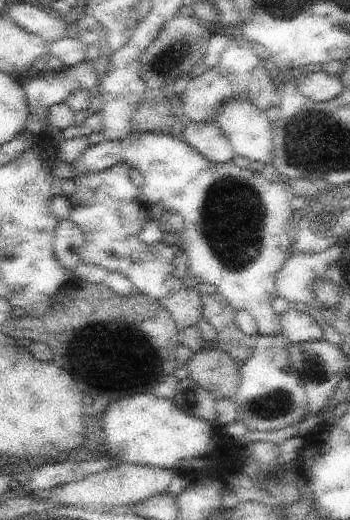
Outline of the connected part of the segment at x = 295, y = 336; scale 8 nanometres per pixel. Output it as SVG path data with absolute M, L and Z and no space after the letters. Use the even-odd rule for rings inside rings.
M291 306L287 311L282 312L280 325L283 336L291 343L303 344L323 339L323 328L309 316L299 312L303 308Z

